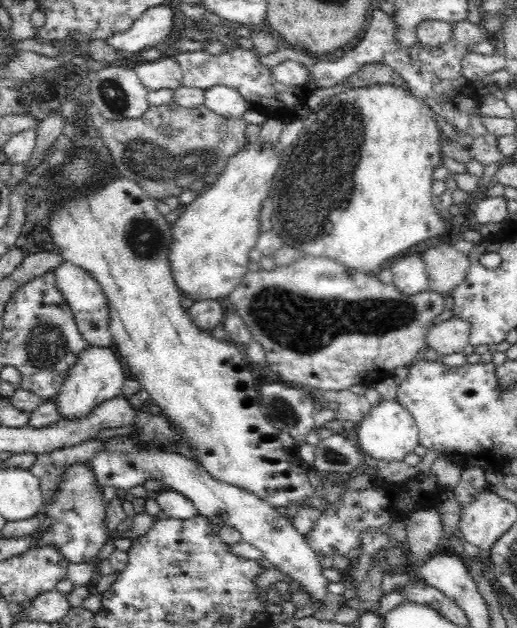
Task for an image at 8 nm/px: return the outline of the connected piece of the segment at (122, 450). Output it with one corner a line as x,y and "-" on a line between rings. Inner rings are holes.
126,437
107,439
105,447
94,455
90,467
94,471
94,479
100,491
106,487
130,491
148,478
159,478
168,490
179,492
192,501
199,516
210,520
211,524
236,528
241,538
262,552
266,560
270,560
284,574
288,574
291,580
301,584
299,590
305,590
311,596
311,602
322,604
323,600
327,603
330,597
326,590
328,581
322,576
323,568
318,564
318,557
304,535
294,528
293,522
286,515
282,516
278,509
274,509
269,502
258,498
252,492
235,484
216,480
204,467
180,453
142,447

